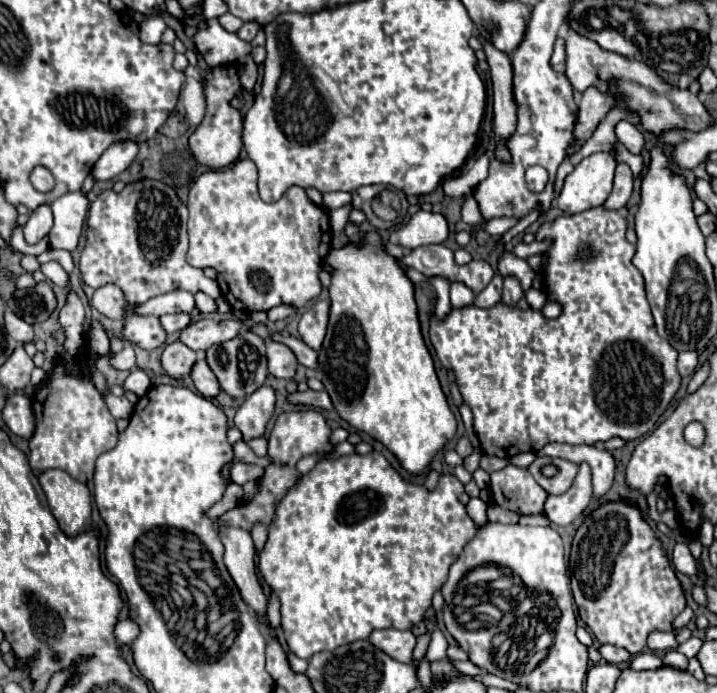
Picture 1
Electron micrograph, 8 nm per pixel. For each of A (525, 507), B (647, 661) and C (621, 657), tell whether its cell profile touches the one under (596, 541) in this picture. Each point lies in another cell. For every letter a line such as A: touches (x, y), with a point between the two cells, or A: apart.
A: apart
B: touches (638, 653)
C: touches (617, 646)

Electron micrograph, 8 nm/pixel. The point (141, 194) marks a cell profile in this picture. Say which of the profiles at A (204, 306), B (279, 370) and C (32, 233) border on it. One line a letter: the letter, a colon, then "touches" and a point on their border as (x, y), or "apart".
A: touches (206, 293)
B: apart
C: apart

